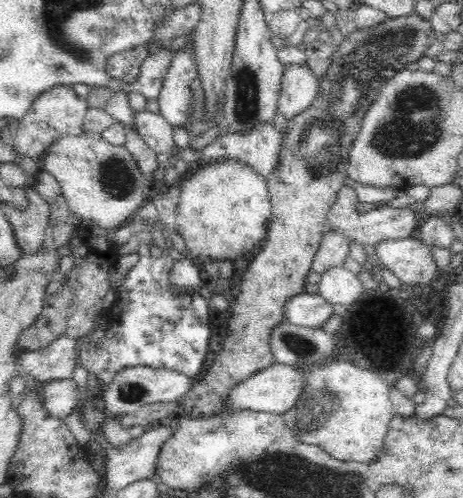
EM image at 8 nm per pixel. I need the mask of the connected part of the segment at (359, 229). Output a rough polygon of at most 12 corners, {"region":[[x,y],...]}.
{"region":[[343,185],[326,226],[370,250],[419,229],[415,208],[361,214]]}

